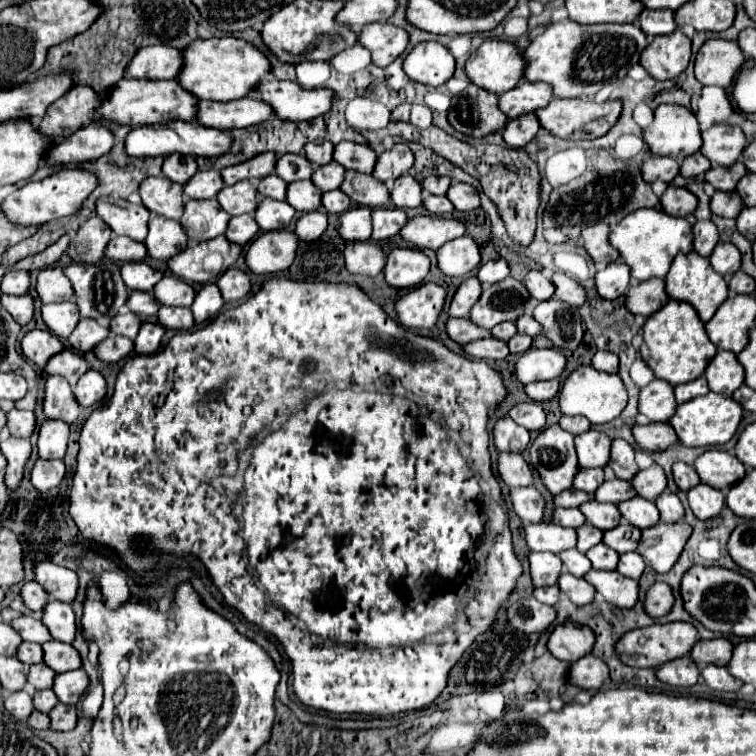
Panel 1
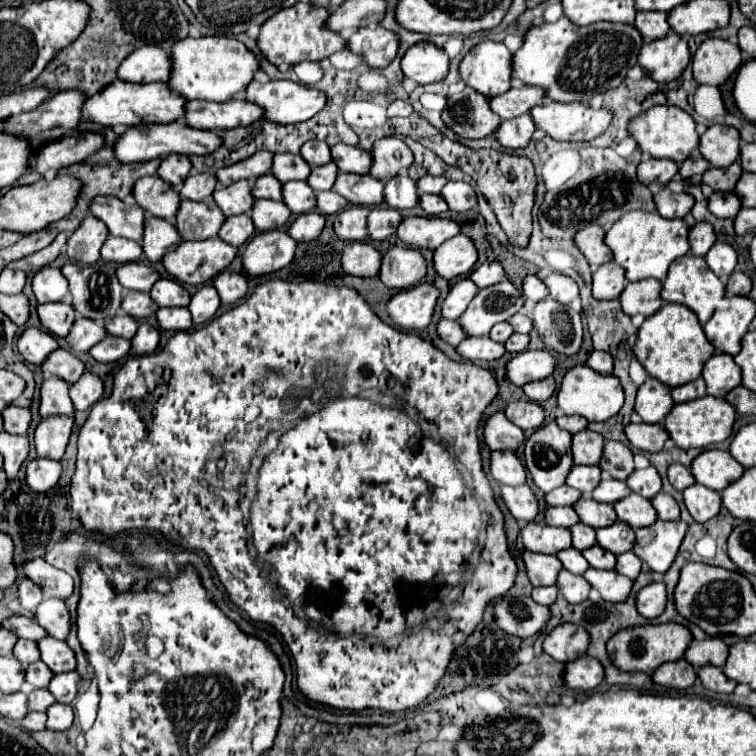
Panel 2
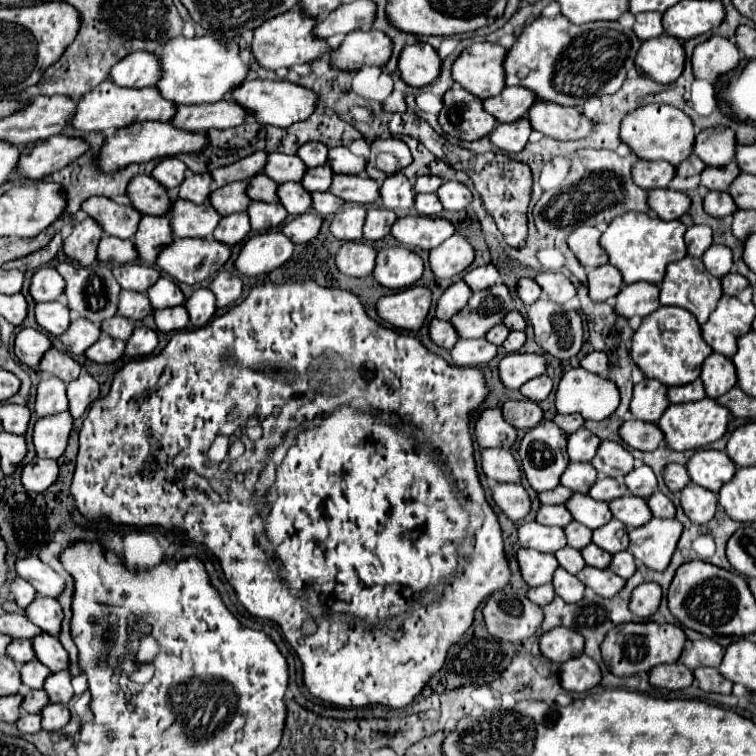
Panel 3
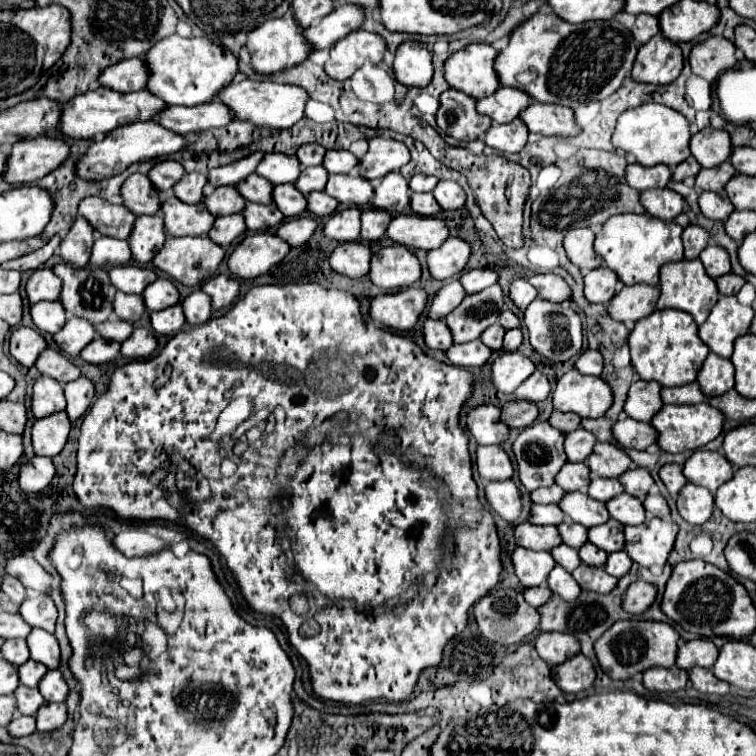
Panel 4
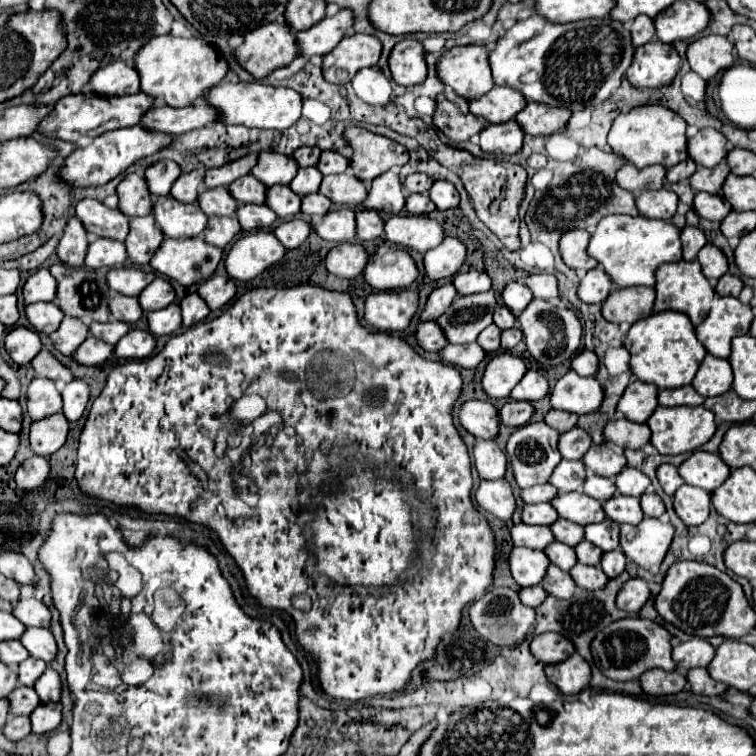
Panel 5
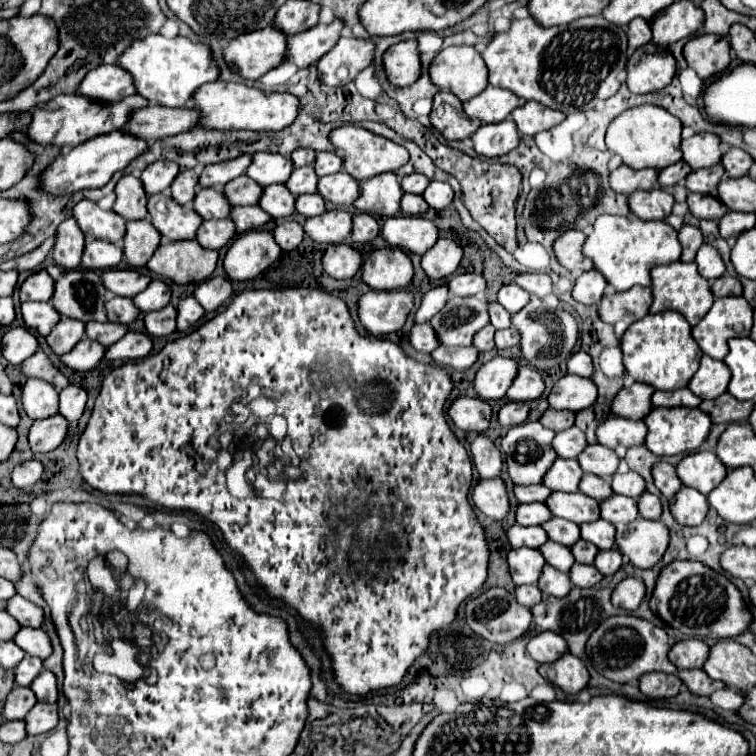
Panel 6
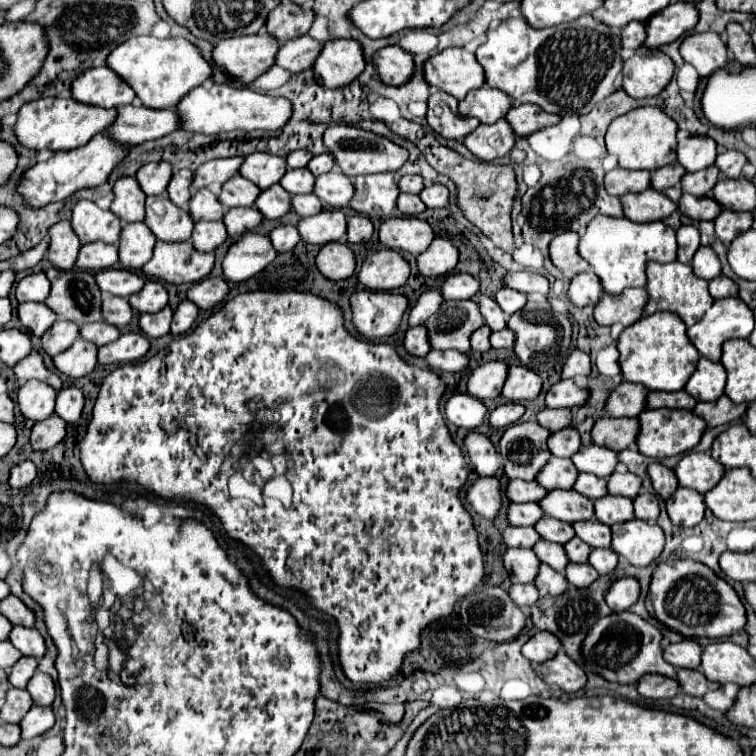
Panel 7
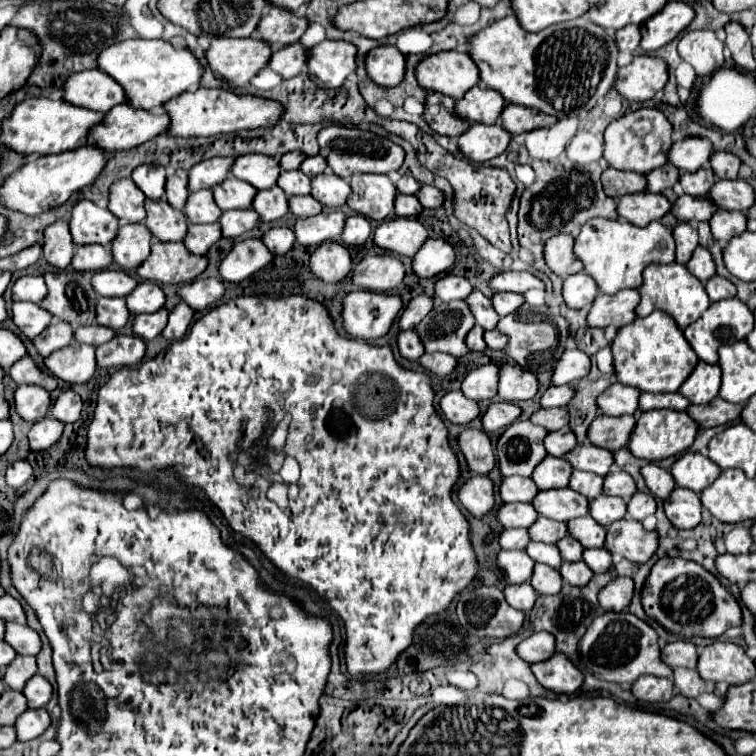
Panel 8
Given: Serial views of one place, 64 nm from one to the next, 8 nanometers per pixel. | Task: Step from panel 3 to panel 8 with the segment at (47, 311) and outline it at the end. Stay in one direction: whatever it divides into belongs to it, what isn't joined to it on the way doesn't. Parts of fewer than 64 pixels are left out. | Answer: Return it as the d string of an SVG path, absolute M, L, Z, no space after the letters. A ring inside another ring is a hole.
M14 302L12 304L12 320L20 328L20 332L32 340L50 324L52 316L48 312L42 312L42 308L38 308L38 304Z

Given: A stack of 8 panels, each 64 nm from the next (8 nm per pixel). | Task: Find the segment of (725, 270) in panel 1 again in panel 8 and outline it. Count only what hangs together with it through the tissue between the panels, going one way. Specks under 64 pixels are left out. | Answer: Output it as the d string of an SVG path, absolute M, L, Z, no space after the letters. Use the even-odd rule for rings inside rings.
M698 246L692 254L692 258L686 262L686 268L690 270L692 276L696 276L700 282L706 282L710 280L714 274L716 274L716 266L714 266L714 260L710 256L710 252L702 246Z

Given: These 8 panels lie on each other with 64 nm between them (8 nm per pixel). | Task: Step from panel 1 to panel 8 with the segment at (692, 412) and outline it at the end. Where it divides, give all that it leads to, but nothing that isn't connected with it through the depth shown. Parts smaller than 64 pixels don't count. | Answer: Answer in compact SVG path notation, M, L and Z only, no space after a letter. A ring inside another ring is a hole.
M650 410L650 412L642 412L638 416L634 432L630 434L630 440L628 440L626 448L640 460L658 462L658 460L682 454L694 442L696 434L698 434L698 424L694 424L694 420L686 412Z

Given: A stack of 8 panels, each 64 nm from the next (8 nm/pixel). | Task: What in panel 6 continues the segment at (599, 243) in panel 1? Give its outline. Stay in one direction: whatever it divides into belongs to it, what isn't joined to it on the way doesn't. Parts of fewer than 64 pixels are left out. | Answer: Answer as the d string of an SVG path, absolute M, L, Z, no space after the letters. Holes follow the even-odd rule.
M564 232L558 236L554 242L554 256L556 260L570 270L573 277L577 278L580 274L592 270L594 264L582 256L582 240L586 238L584 232Z

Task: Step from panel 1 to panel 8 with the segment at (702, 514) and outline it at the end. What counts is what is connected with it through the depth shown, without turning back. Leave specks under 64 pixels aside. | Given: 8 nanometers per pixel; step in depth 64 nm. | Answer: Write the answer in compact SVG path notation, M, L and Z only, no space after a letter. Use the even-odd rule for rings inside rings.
M674 488L664 502L664 512L676 528L694 528L700 524L700 496L686 488Z

